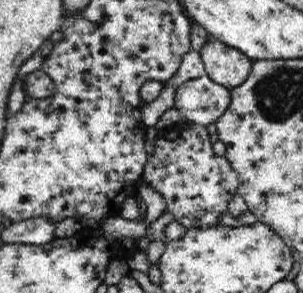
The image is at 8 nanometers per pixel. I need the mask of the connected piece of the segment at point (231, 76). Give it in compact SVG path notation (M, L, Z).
M211 39L206 43L200 50L200 56L208 77L228 89L245 82L253 62L221 41Z

